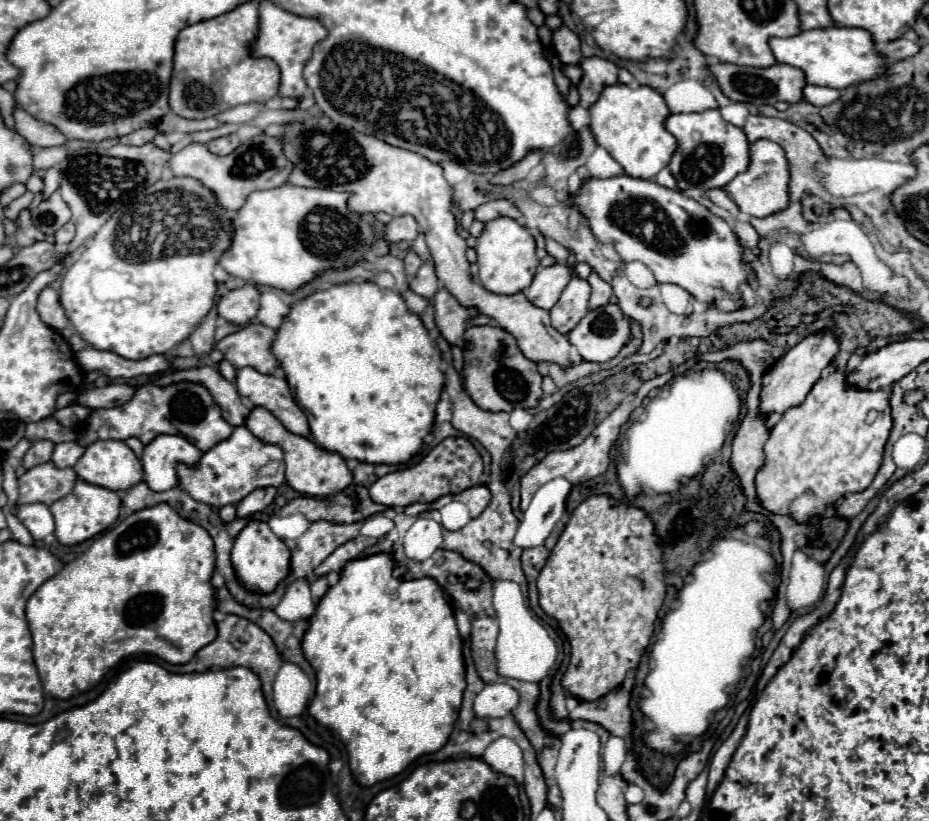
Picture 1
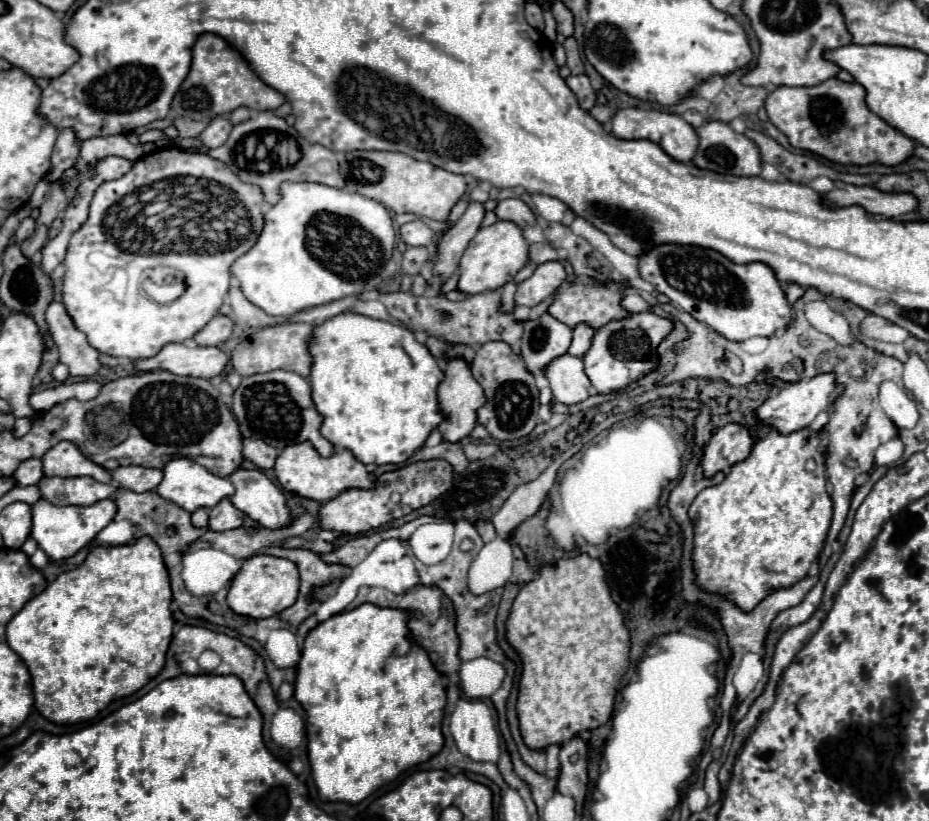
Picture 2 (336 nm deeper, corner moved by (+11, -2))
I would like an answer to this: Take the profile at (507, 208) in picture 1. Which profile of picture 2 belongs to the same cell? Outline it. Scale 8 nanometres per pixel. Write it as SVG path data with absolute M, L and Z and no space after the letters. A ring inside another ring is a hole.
M505 198L505 200L499 200L495 210L499 220L509 220L509 222L515 222L519 228L527 228L527 226L533 226L535 224L535 214L531 212L531 208L519 200L519 198Z

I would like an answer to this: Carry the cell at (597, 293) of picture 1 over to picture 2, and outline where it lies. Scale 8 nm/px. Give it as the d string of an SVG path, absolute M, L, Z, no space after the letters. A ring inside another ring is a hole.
M577 324L573 328L573 342L569 346L569 354L573 356L583 356L585 350L589 348L589 342L593 338L593 328L589 324Z

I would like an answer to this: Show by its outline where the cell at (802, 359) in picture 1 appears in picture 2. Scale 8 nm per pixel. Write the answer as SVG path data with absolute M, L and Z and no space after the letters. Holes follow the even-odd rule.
M727 424L719 428L713 438L707 442L703 452L703 474L713 476L715 472L729 468L741 460L745 460L753 450L755 438L751 436L749 426L743 424Z

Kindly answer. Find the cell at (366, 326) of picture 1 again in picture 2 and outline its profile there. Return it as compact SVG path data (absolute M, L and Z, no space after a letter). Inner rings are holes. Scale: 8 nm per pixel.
M341 312L329 320L325 320L323 324L315 326L311 332L311 338L307 340L309 346L309 354L311 354L311 374L309 374L309 384L311 384L311 398L313 404L317 408L317 412L323 418L321 424L321 434L323 438L327 438L333 446L341 446L353 452L353 456L363 462L363 464L403 464L415 450L419 450L423 446L423 442L427 440L427 436L431 434L433 428L439 426L441 422L441 414L439 414L439 406L437 406L437 384L443 378L443 372L437 364L437 360L431 356L431 352L425 348L425 344L417 341L415 334L411 330L407 330L405 326L387 322L387 320L373 320L369 316L363 314L355 314L355 312Z

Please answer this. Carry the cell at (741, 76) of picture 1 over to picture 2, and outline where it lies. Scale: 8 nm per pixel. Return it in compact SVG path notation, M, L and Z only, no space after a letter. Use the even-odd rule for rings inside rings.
M829 78L817 86L779 86L769 92L765 110L769 114L769 120L789 138L793 148L809 150L837 164L865 166L881 162L887 166L895 166L913 154L913 140L891 128L885 120L881 120L867 108L865 90L857 82L845 84L837 78Z

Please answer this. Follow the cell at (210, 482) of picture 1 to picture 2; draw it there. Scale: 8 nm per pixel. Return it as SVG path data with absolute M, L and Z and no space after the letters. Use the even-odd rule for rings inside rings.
M237 468L229 480L235 486L235 494L229 500L251 520L265 528L289 524L291 516L283 492L259 468Z

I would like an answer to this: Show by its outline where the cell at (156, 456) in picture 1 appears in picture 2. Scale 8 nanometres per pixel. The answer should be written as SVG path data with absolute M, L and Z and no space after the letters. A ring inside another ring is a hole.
M173 458L163 466L163 480L159 482L159 486L155 488L155 492L169 500L175 502L177 506L195 512L197 508L213 508L221 498L229 498L233 494L233 484L227 478L219 478L215 474L211 474L209 470L205 470L203 466L195 464L191 458Z

